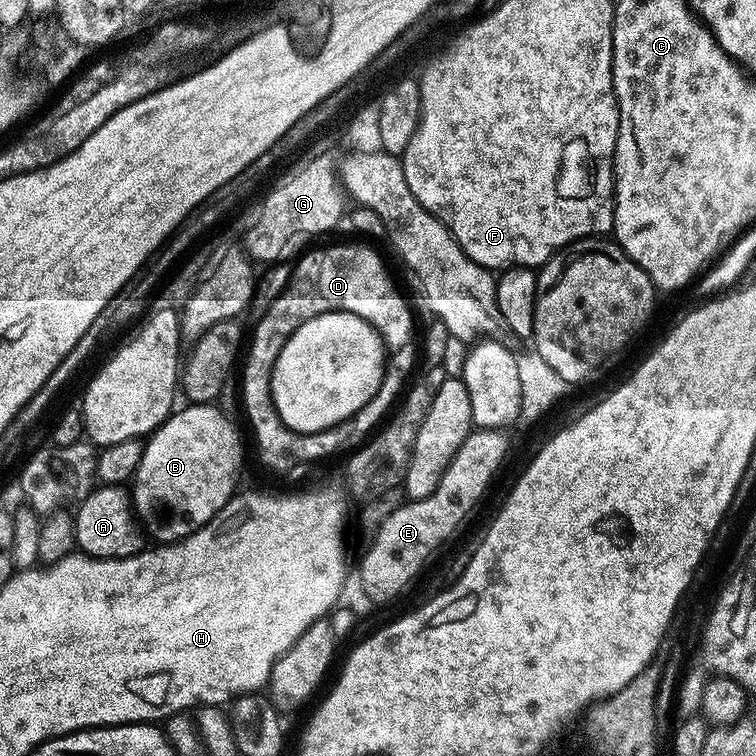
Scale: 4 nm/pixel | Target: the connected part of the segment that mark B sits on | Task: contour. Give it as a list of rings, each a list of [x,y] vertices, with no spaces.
[[[189,403],[187,407],[181,412],[180,409],[173,411],[172,415],[147,437],[136,467],[134,483],[130,488],[134,510],[147,535],[157,536],[157,541],[160,542],[185,540],[190,533],[197,532],[204,524],[209,524],[228,505],[228,501],[237,495],[236,479],[239,478],[240,467],[244,464],[244,448],[240,445],[240,436],[236,433],[235,426],[216,406]]]

